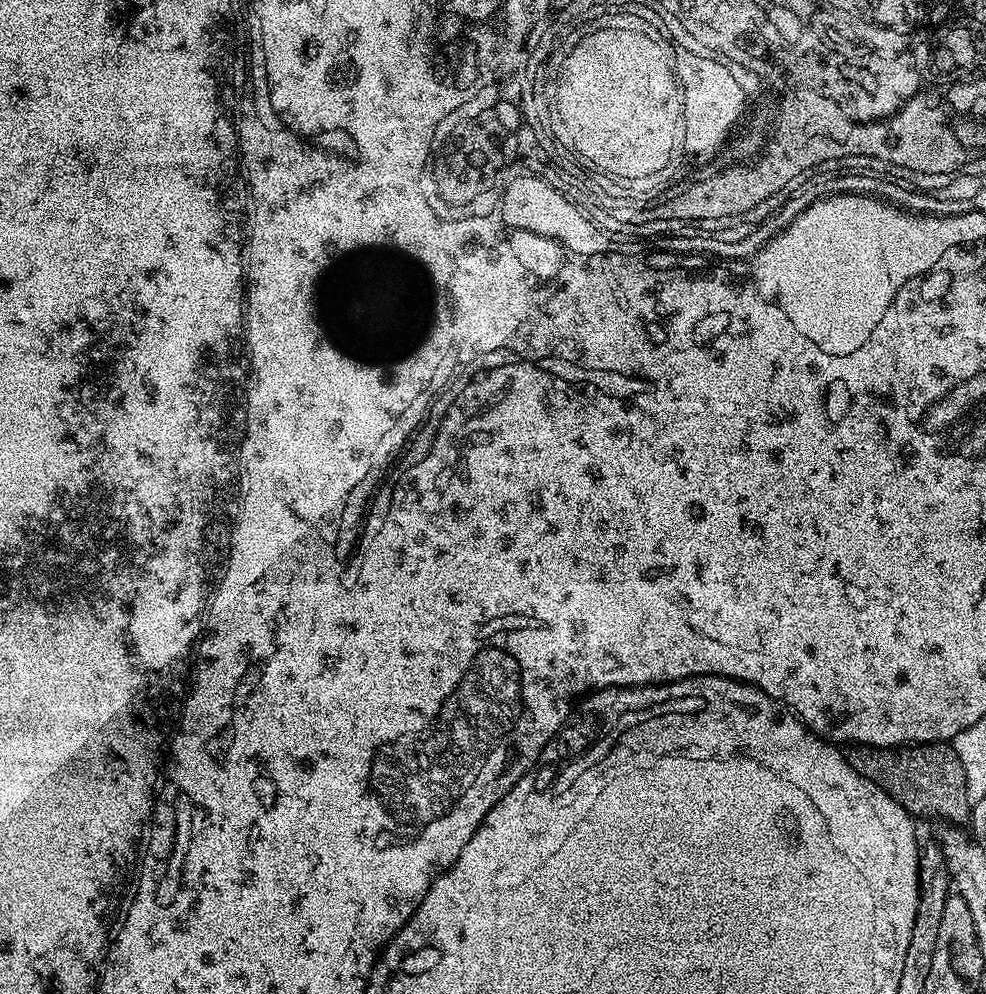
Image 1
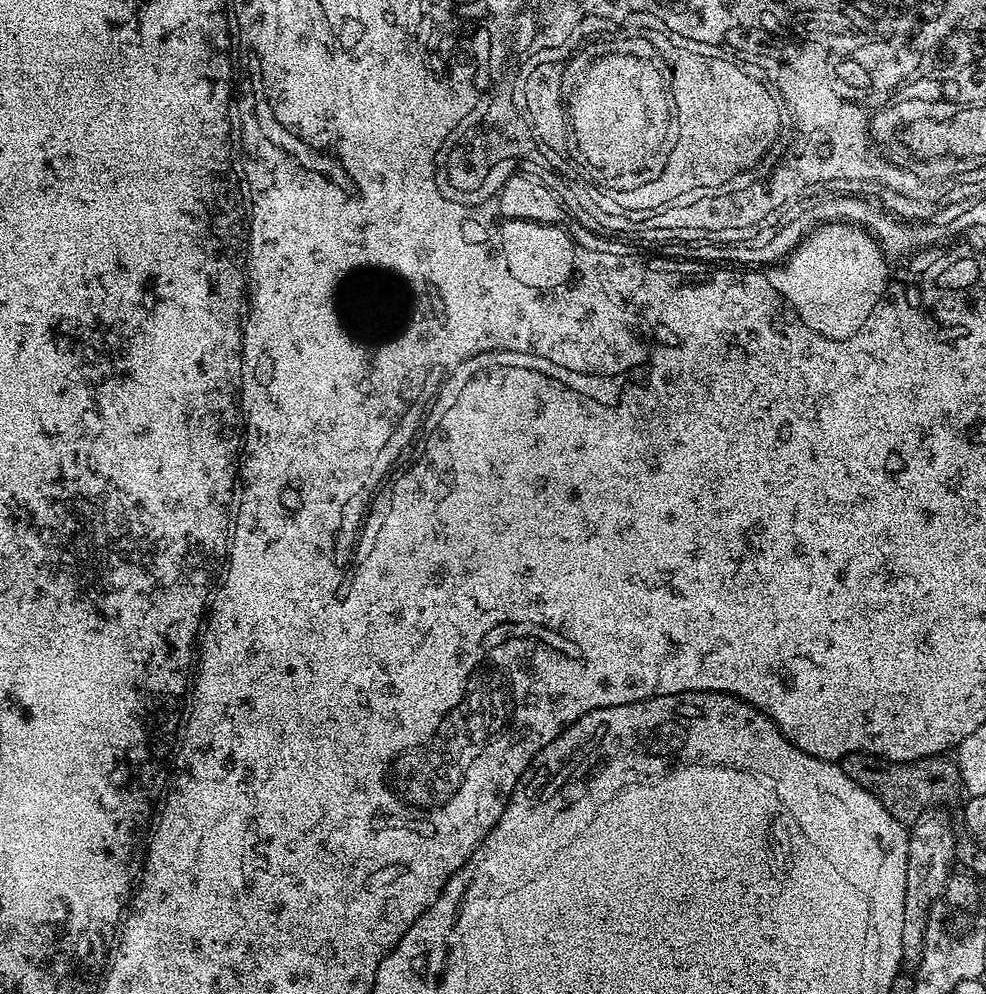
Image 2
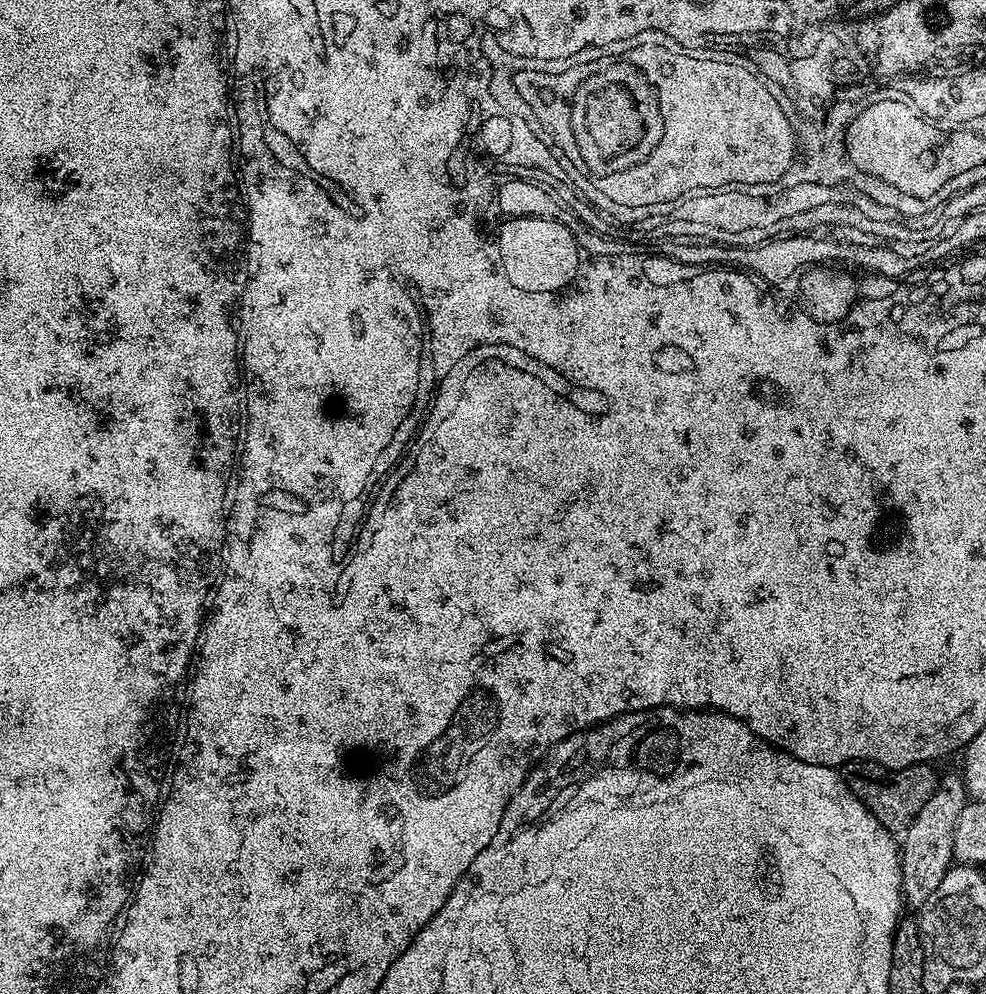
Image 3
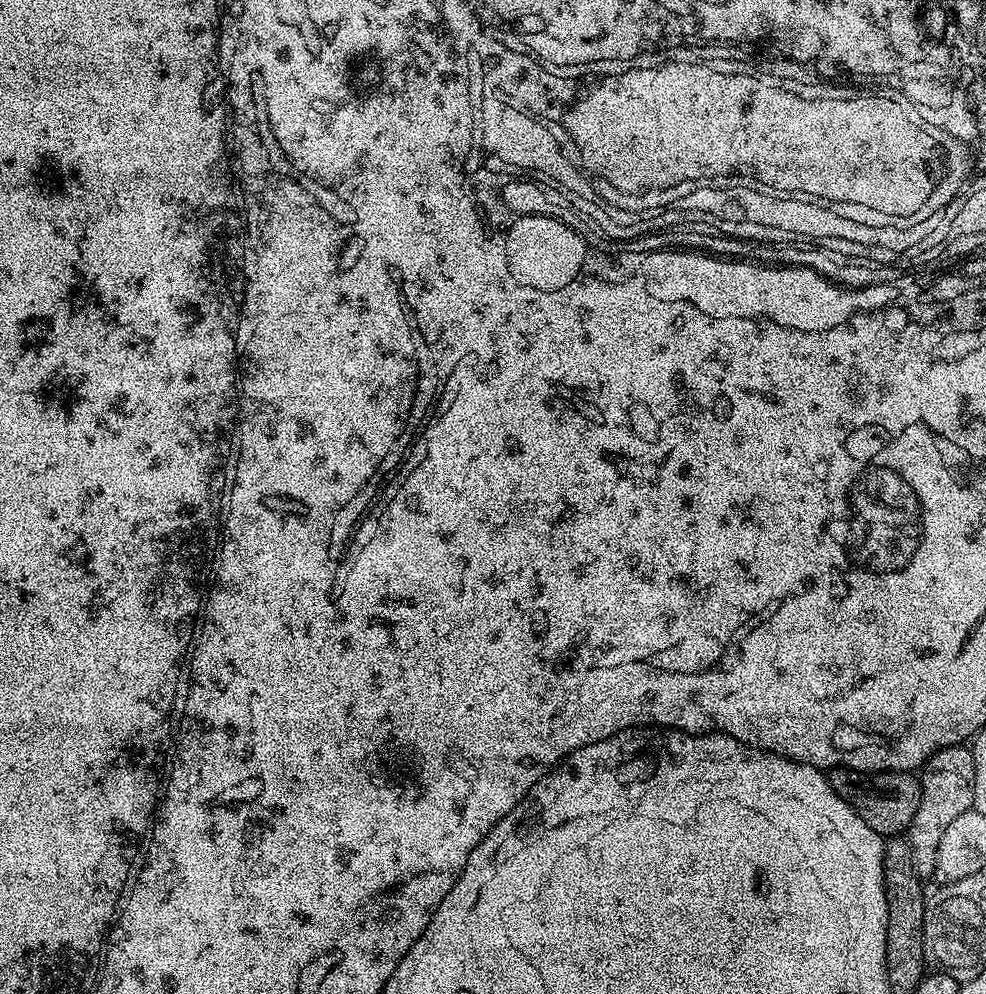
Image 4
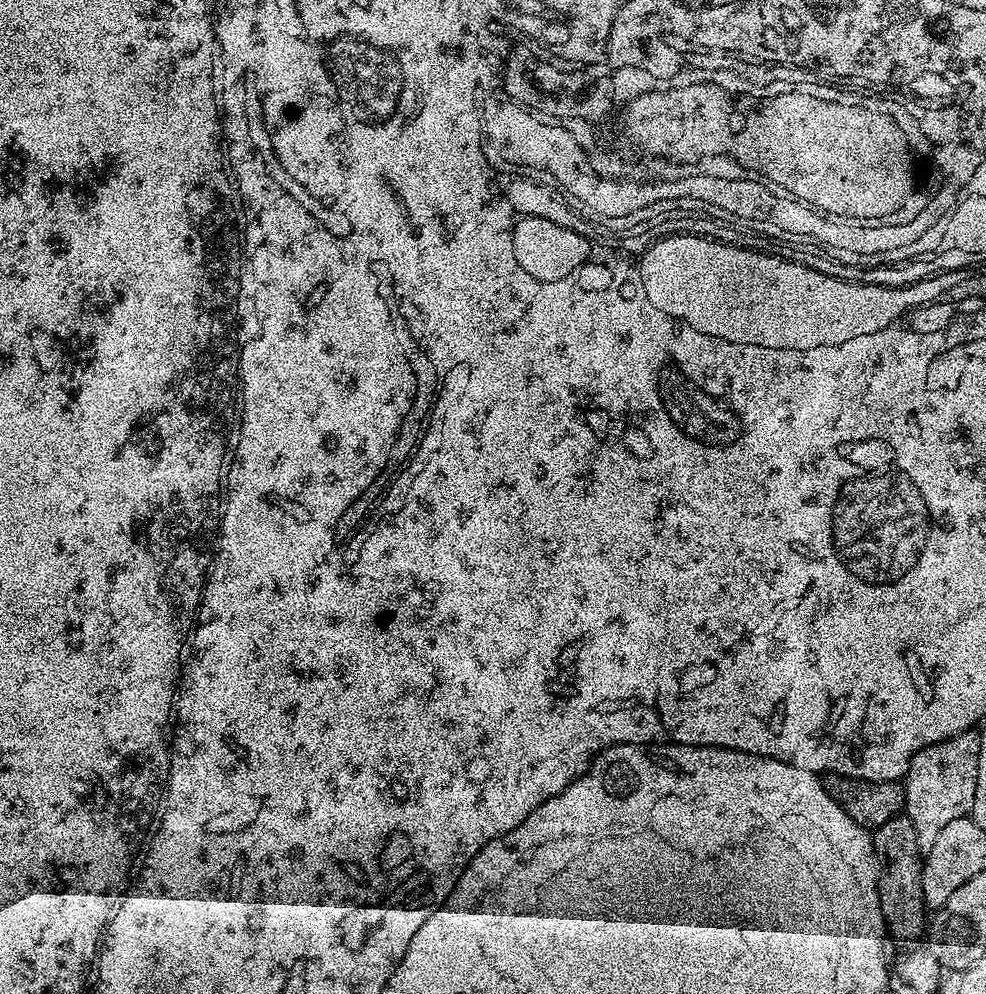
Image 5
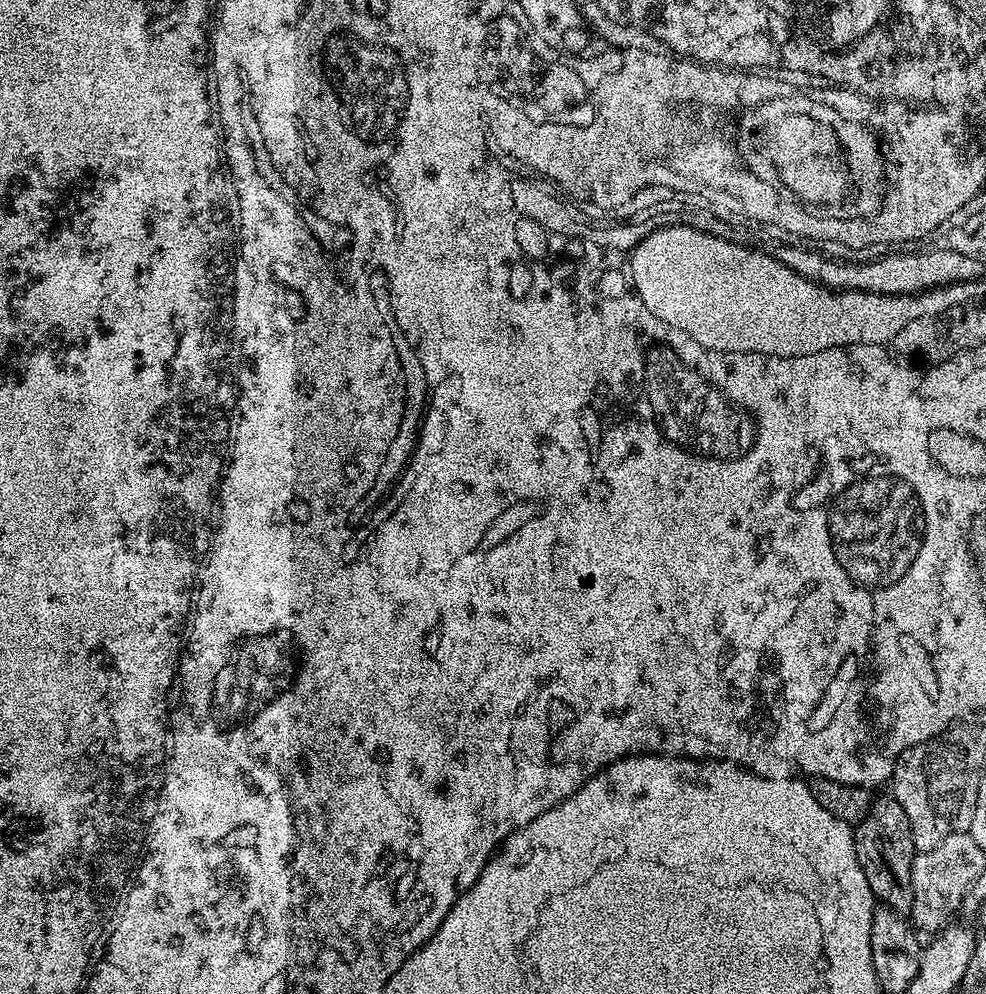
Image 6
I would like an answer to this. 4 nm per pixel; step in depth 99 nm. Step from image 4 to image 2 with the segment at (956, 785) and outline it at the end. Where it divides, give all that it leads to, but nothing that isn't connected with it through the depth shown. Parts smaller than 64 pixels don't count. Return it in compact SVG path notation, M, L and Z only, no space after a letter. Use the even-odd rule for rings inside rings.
M933 810L921 816L908 832L908 861L906 862L906 902L902 905L900 921L900 962L903 971L915 973L922 962L922 950L926 938L926 922L936 899L946 890L946 882L954 874L954 861L958 856L958 836L952 833L943 811Z

